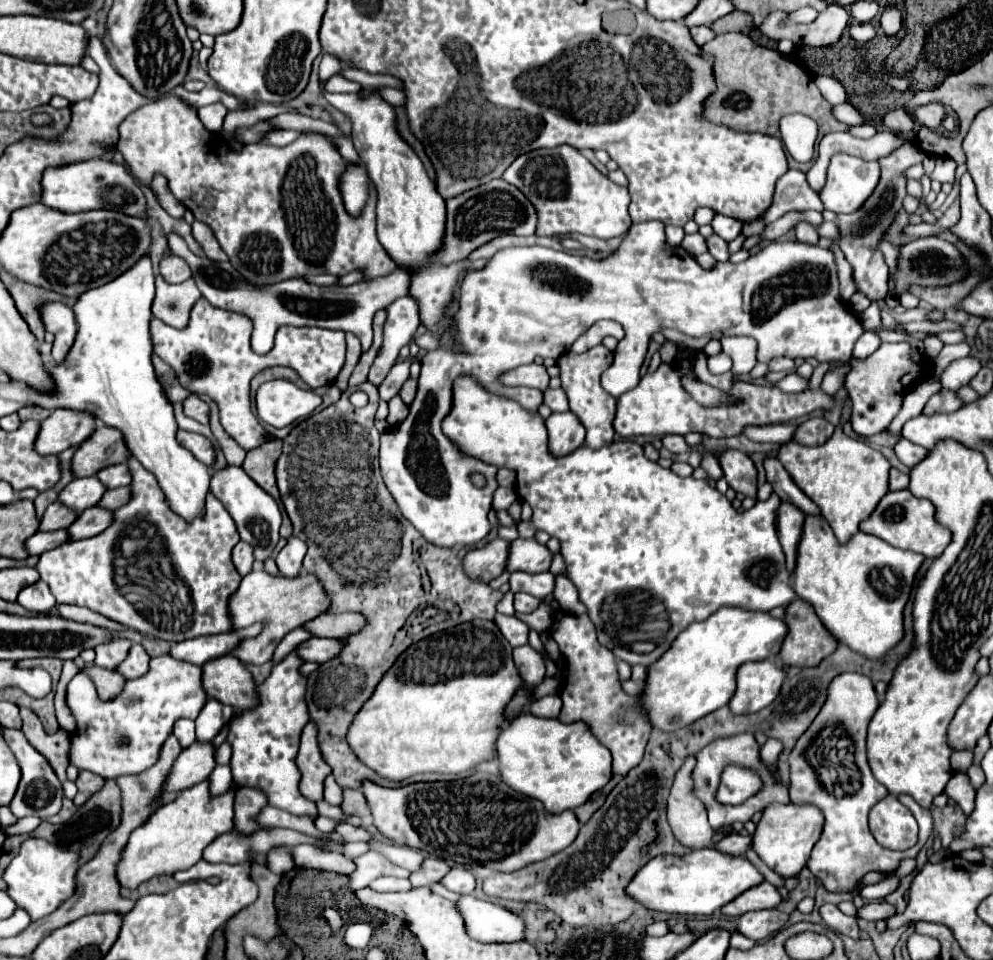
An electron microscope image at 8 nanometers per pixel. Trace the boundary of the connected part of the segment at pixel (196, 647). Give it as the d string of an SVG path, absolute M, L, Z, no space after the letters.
M252 625L250 629L244 629L242 633L220 633L220 635L186 639L172 645L170 655L182 661L190 661L194 665L204 665L206 661L216 659L218 655L230 653L230 649L238 645L238 637L254 637L254 633L258 633L258 625Z

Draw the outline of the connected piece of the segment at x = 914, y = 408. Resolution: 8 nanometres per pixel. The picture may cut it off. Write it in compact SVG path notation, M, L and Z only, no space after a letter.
M920 381L920 385L914 385L914 387L904 395L904 405L902 405L900 413L894 417L894 421L886 427L886 433L890 433L890 435L900 435L902 425L904 425L908 419L914 419L916 415L920 415L922 409L924 409L924 405L926 405L926 401L928 401L934 393L938 393L940 389L942 389L942 385L940 385L938 381L926 381L926 383Z

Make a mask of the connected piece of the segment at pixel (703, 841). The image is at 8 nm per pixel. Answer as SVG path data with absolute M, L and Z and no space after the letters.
M690 755L682 765L682 769L676 773L676 779L668 797L668 823L672 827L674 837L682 841L682 845L690 849L702 849L712 845L712 837L716 833L730 835L732 827L726 825L726 827L714 829L708 823L704 805L690 793L692 789L690 773L694 769L694 763L696 763L696 757Z

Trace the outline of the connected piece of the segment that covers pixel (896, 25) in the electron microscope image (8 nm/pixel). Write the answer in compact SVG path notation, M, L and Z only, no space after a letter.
M894 5L884 7L884 11L880 15L880 27L886 37L894 37L902 29L903 23L902 13Z

